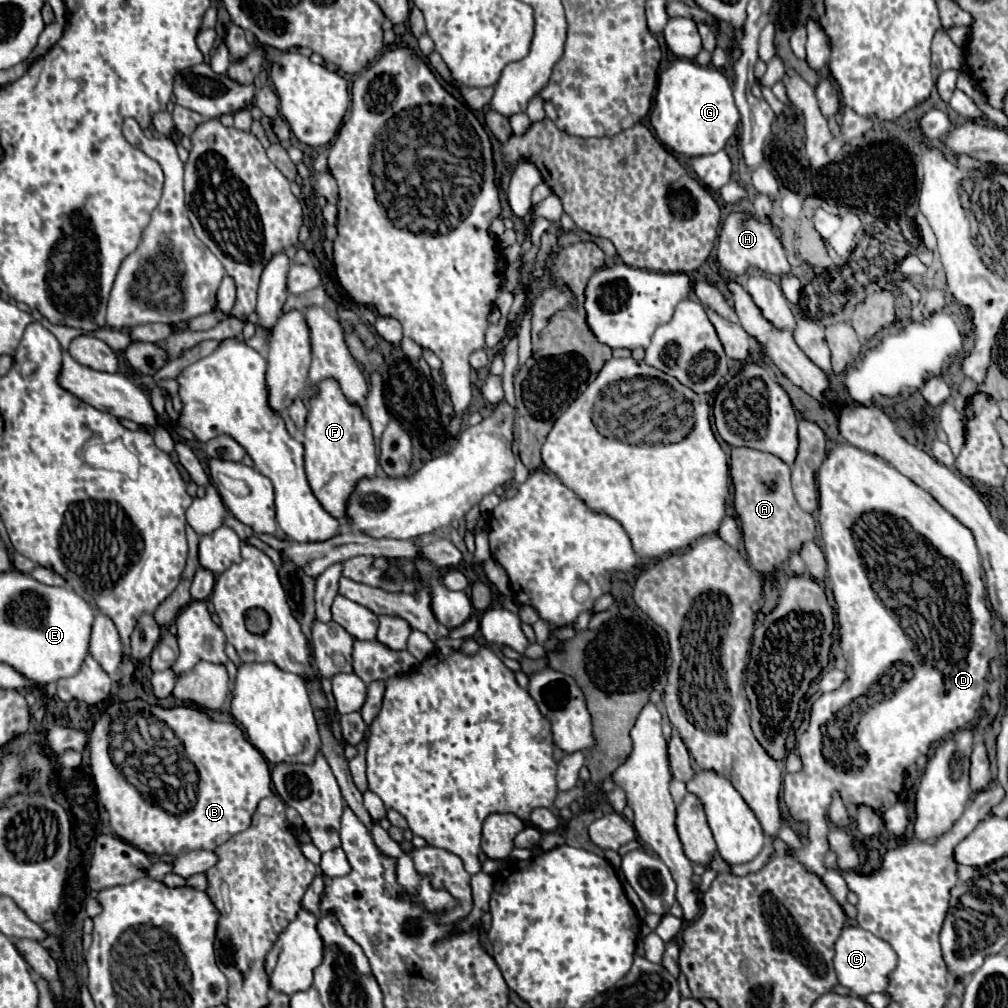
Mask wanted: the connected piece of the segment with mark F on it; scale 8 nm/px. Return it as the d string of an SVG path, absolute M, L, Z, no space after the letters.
M322 379L316 387L316 395L308 403L304 427L304 467L316 499L328 513L340 519L346 515L346 501L356 481L362 477L376 477L378 457L372 427L362 407L346 399L336 379Z

